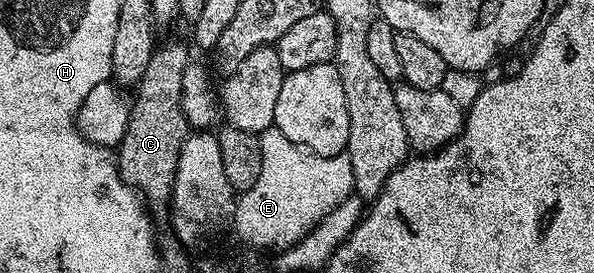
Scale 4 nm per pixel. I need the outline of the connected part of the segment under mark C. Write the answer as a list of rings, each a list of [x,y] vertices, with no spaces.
[[[168,41],[165,45],[163,42],[153,51],[142,79],[135,86],[136,101],[134,97],[131,102],[132,114],[128,130],[115,154],[120,177],[153,210],[160,209],[163,205],[165,208],[171,202],[178,155],[182,151],[184,140],[190,135],[190,126],[180,102],[182,75],[189,62],[188,49],[180,41]]]

